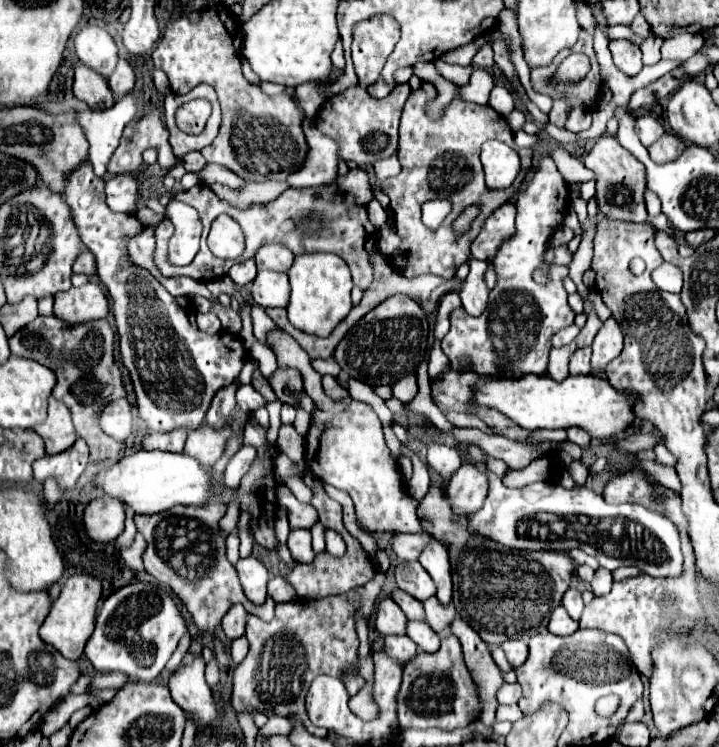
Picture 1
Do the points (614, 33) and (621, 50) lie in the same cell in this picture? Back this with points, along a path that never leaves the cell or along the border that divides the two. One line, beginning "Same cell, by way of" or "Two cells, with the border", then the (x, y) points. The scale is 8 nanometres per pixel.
Two cells, with the border (608, 41), (617, 41), (623, 39), (631, 41), (631, 43), (635, 43), (635, 45), (640, 46)

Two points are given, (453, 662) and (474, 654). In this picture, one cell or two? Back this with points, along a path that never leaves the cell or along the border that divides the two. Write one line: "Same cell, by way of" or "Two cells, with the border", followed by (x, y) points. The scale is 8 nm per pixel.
Two cells, with the border (448, 633), (455, 635), (458, 641), (460, 641), (467, 665), (467, 672), (471, 673), (471, 680), (474, 680), (474, 683), (477, 685), (481, 710)

